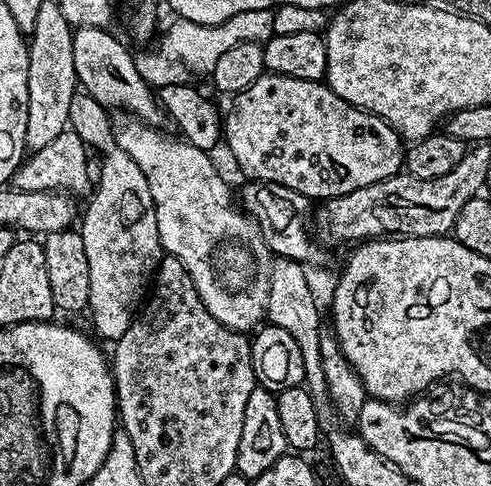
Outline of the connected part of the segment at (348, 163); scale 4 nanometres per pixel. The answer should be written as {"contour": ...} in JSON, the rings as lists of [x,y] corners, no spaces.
{"contour":[[[268,72],[262,74],[259,80],[255,80],[255,84],[251,84],[251,88],[247,88],[243,92],[239,92],[232,99],[233,107],[230,108],[229,114],[223,118],[223,142],[233,153],[233,158],[237,161],[237,166],[246,175],[249,180],[259,182],[274,182],[275,184],[283,184],[283,188],[291,188],[295,192],[299,192],[304,198],[310,200],[328,200],[330,198],[338,198],[347,192],[355,192],[355,188],[367,188],[367,184],[375,184],[379,180],[389,178],[393,174],[398,173],[403,166],[403,139],[377,115],[373,115],[366,110],[360,110],[358,106],[347,104],[347,100],[343,100],[339,96],[335,96],[335,92],[324,81],[312,82],[311,80],[303,80],[302,78],[292,78],[291,76],[283,76],[282,74],[270,74]]]}

